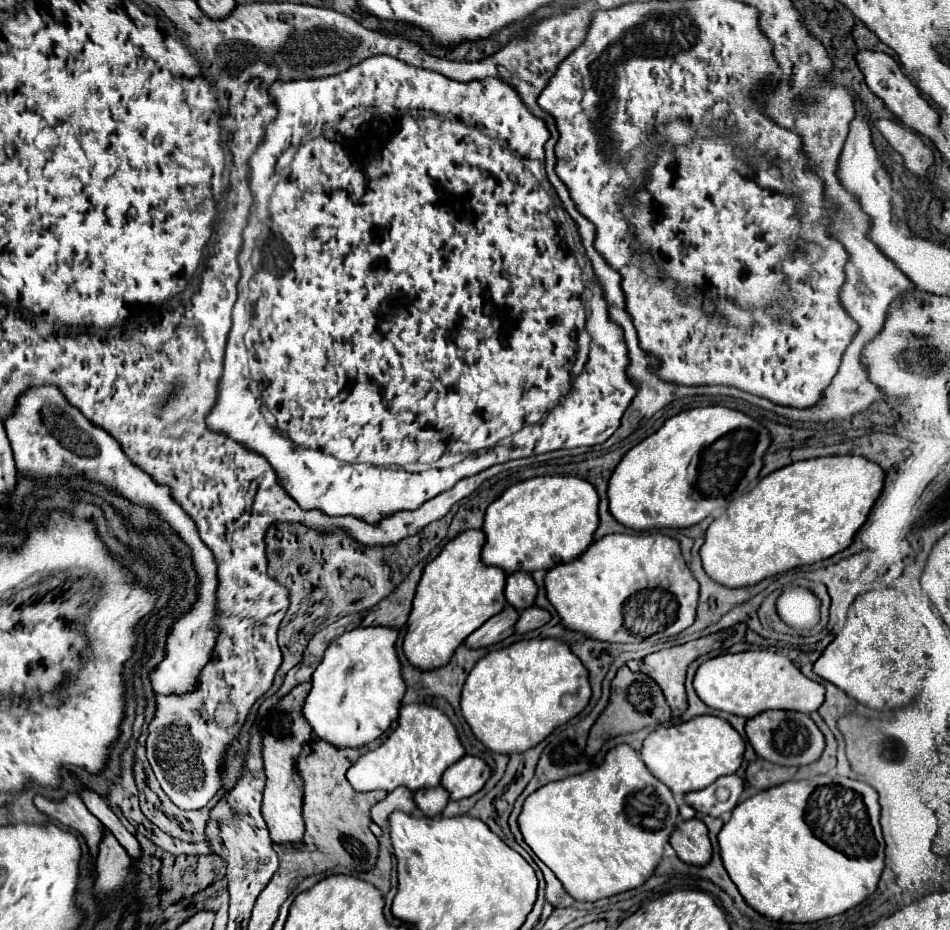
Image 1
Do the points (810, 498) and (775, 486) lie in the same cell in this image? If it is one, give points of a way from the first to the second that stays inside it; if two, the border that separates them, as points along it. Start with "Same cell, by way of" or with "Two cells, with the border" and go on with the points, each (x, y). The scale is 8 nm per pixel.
Same cell, by way of (799, 478), (778, 478)

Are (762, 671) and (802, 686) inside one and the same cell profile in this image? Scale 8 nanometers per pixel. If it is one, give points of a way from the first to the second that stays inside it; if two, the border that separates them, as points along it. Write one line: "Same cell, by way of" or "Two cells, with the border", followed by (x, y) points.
Same cell, by way of (778, 683)

